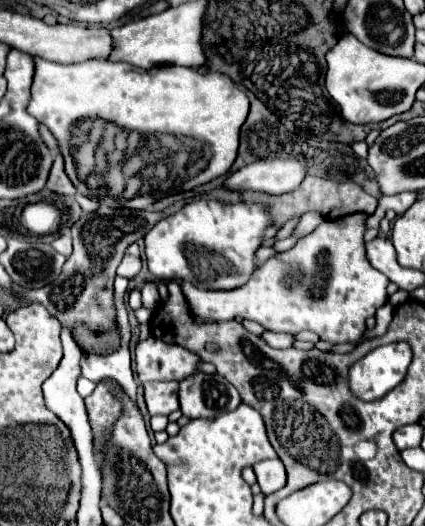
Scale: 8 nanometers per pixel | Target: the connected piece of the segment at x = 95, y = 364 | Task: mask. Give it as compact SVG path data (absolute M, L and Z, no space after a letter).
M119 275L116 276L114 280L114 298L120 330L120 348L116 352L112 352L110 356L90 356L90 354L84 354L82 360L80 360L80 366L82 366L82 376L84 378L88 378L92 382L98 382L104 376L108 376L108 378L116 380L128 392L132 402L136 402L136 382L134 382L132 370L130 370L129 342L131 339L131 329L124 301L128 285L128 279Z

